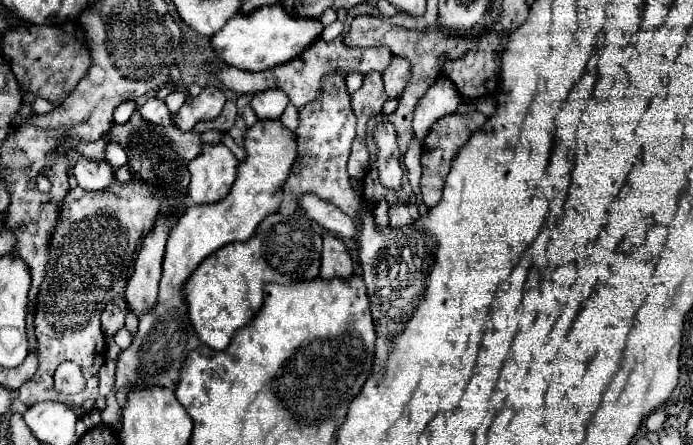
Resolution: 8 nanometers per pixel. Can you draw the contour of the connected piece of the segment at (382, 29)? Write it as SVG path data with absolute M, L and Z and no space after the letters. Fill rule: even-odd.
M359 15L353 19L349 33L345 35L345 43L353 45L353 47L371 47L371 45L385 45L391 49L393 55L397 57L405 57L411 63L411 79L403 91L403 95L399 97L399 107L393 115L389 115L387 119L395 125L397 131L397 141L403 147L405 143L411 143L413 139L413 129L411 129L411 121L413 121L413 111L415 105L419 103L419 99L425 95L425 91L433 85L433 81L439 77L441 67L445 61L449 59L461 59L467 55L467 51L471 51L477 41L479 41L479 31L477 33L465 33L463 39L445 39L445 33L433 33L433 25L427 27L425 31L409 31L405 27L395 27L393 23L379 19L379 17L371 17L371 15Z

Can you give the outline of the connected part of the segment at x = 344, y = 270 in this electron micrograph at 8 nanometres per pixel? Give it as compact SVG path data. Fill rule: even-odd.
M331 233L323 235L323 253L321 253L321 279L343 279L349 281L353 277L353 261L345 243Z

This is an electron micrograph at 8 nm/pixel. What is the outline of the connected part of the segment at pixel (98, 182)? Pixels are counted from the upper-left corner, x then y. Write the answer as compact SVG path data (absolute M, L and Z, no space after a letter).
M81 157L75 163L73 175L77 177L79 185L89 191L103 191L109 187L113 179L113 167L107 161L93 161L89 157Z

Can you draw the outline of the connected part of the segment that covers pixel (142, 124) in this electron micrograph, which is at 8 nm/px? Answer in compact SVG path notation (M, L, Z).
M139 107L131 115L129 123L125 123L125 125L113 125L109 129L109 139L115 141L115 143L119 143L125 149L125 153L129 157L129 167L131 167L133 177L147 179L147 181L159 177L161 181L169 183L171 191L177 185L177 167L179 167L179 163L191 161L203 149L201 135L195 129L191 129L191 131L179 131L177 127L163 129L163 127L151 125L149 121L141 119Z

